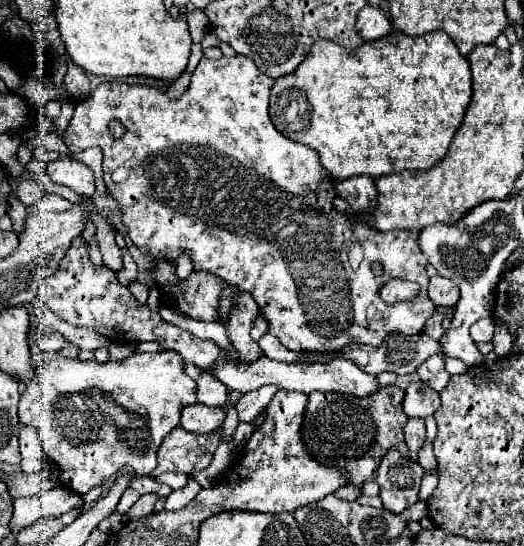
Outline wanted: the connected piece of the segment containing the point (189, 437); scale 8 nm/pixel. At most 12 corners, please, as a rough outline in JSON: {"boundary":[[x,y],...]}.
{"boundary":[[174,427],[158,449],[166,471],[202,471],[214,459],[222,429],[190,433]]}

